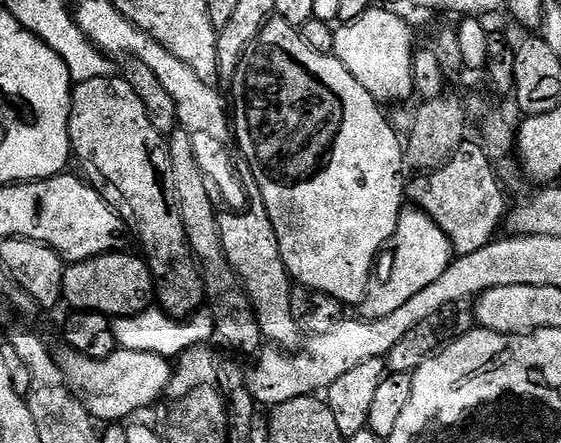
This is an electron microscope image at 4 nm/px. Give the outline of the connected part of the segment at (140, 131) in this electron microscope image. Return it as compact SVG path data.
M113 75L111 77L103 77L102 79L90 79L86 83L76 85L72 90L72 114L68 120L68 138L72 141L72 152L78 158L81 157L94 172L100 177L105 177L114 188L120 192L120 197L124 200L126 208L132 212L132 221L136 224L136 233L140 236L140 245L142 256L148 262L148 270L152 273L152 280L154 282L154 297L158 303L159 308L167 313L173 319L188 319L201 308L206 301L206 290L204 287L204 278L201 270L198 268L198 262L192 252L192 248L188 245L188 236L184 230L184 224L180 218L180 212L176 206L176 192L174 191L174 179L172 178L172 168L170 167L170 159L168 158L168 147L166 144L165 134L160 134L161 130L152 122L148 115L148 108L145 107L144 101L138 95L138 91L134 91L134 87L129 81L125 81L123 76Z

